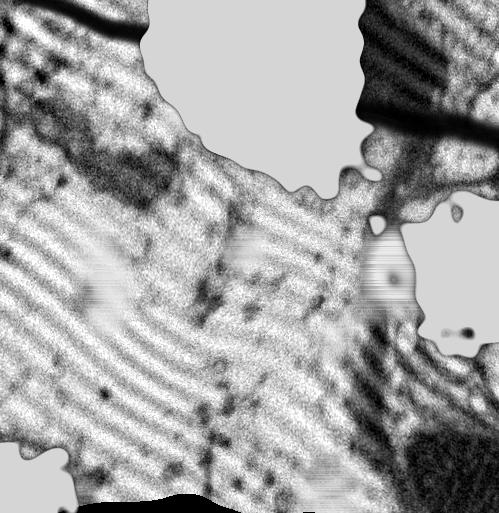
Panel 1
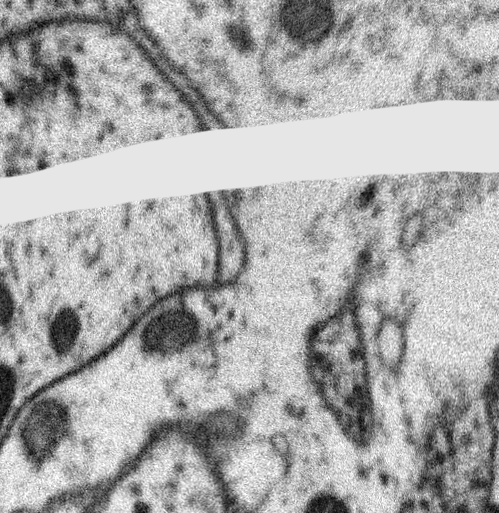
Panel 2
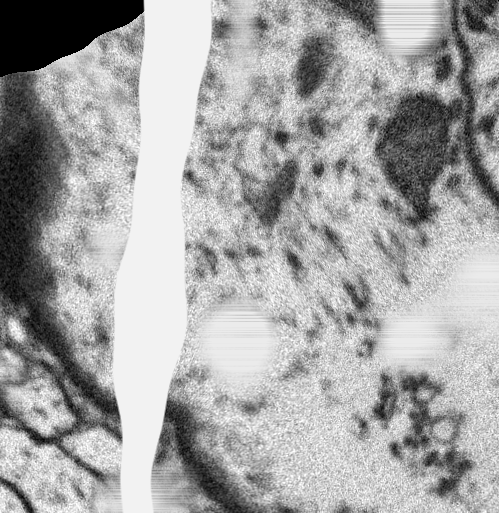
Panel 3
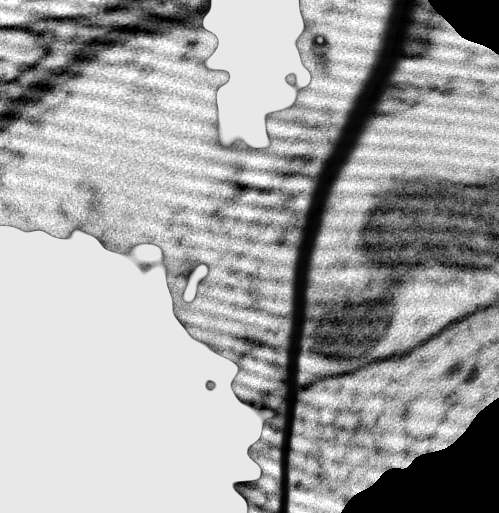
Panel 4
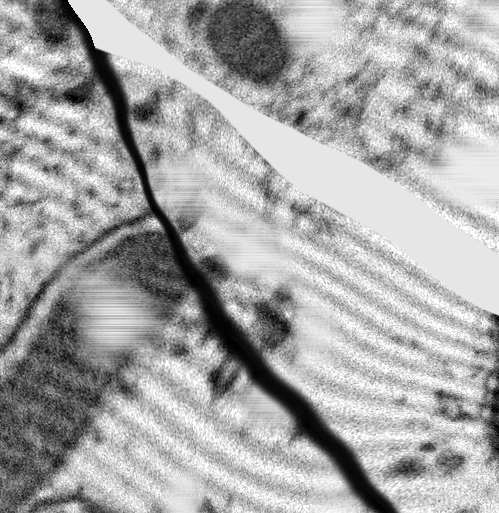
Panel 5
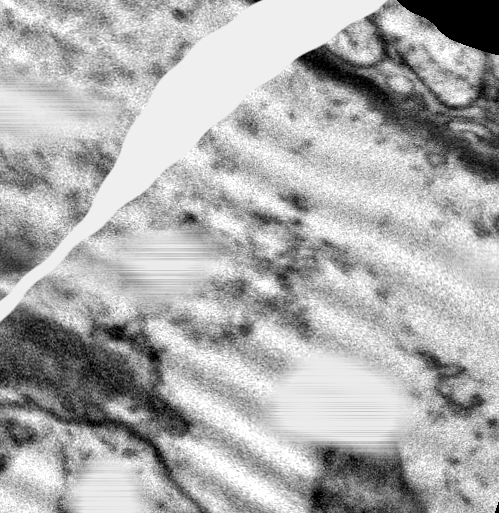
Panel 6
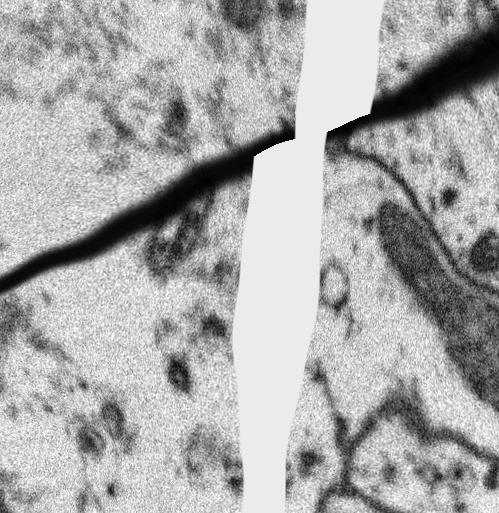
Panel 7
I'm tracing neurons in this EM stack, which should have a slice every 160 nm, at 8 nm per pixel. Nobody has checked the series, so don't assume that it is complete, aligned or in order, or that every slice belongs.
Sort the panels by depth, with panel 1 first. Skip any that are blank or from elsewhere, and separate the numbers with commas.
1, 3, 6, 4, 5, 7, 2

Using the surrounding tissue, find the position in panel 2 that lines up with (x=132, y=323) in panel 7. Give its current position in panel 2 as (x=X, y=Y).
(x=369, y=441)

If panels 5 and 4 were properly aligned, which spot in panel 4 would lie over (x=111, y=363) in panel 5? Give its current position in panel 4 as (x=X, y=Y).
(x=415, y=216)

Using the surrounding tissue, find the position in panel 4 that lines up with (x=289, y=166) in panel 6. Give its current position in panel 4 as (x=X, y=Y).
(x=157, y=179)

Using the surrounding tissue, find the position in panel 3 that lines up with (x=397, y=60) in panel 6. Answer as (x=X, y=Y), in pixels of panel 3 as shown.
(x=43, y=448)

